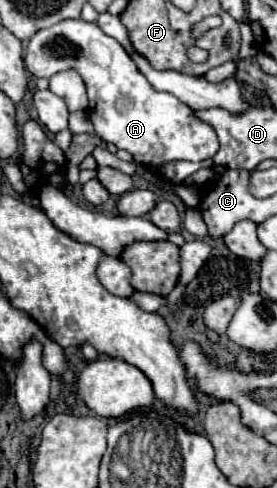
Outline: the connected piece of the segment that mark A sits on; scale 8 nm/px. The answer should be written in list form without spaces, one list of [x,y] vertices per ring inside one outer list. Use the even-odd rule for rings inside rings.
[[[61,20],[51,28],[39,30],[27,44],[25,68],[37,78],[51,78],[57,72],[75,68],[85,80],[89,108],[99,118],[91,118],[97,136],[117,148],[127,150],[141,166],[161,166],[171,160],[207,160],[219,150],[215,130],[193,118],[187,104],[169,92],[157,92],[137,70],[123,46],[107,36],[97,24],[85,20]]]

